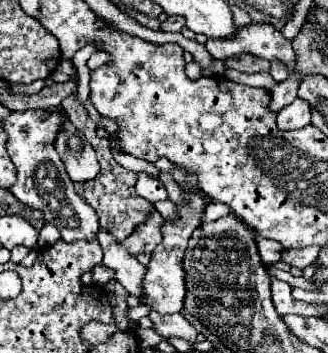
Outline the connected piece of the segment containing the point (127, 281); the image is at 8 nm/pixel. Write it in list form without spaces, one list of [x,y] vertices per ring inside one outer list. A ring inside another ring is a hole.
[[[101,229],[97,237],[101,249],[103,249],[103,265],[115,271],[115,279],[127,289],[129,295],[135,295],[141,301],[141,281],[145,277],[145,265],[141,265],[129,251],[113,241],[109,233]]]

